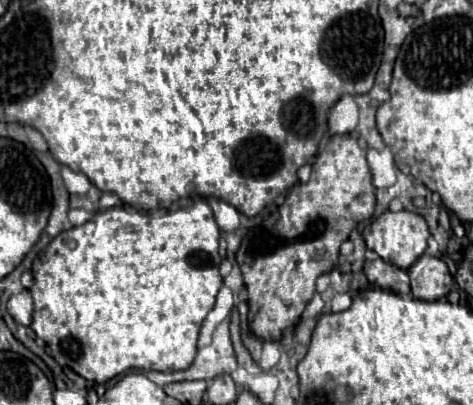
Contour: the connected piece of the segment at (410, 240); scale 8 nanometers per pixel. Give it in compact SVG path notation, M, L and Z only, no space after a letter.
M386 210L364 229L362 236L367 248L374 250L382 260L394 264L402 270L408 270L426 252L430 230L428 230L426 220L416 212L408 212L408 210L390 212L390 210Z

